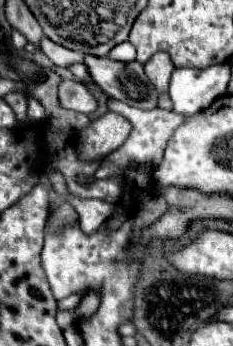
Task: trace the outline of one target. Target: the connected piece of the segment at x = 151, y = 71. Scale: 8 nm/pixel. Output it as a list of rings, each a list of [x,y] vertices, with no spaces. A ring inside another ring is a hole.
[[[158,52],[154,54],[146,64],[144,64],[144,72],[150,80],[154,80],[154,86],[160,92],[160,108],[172,110],[173,104],[168,98],[168,82],[170,82],[170,74],[174,70],[174,64],[170,60],[168,54]]]

